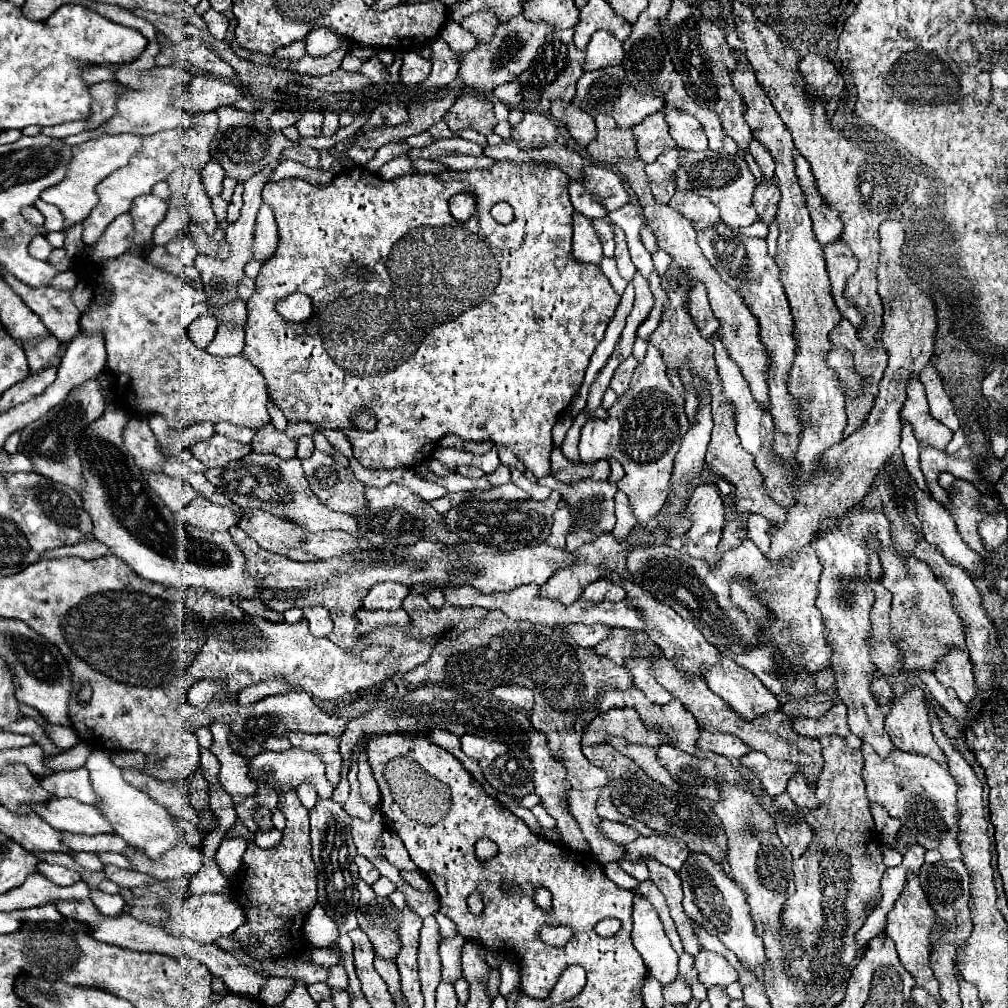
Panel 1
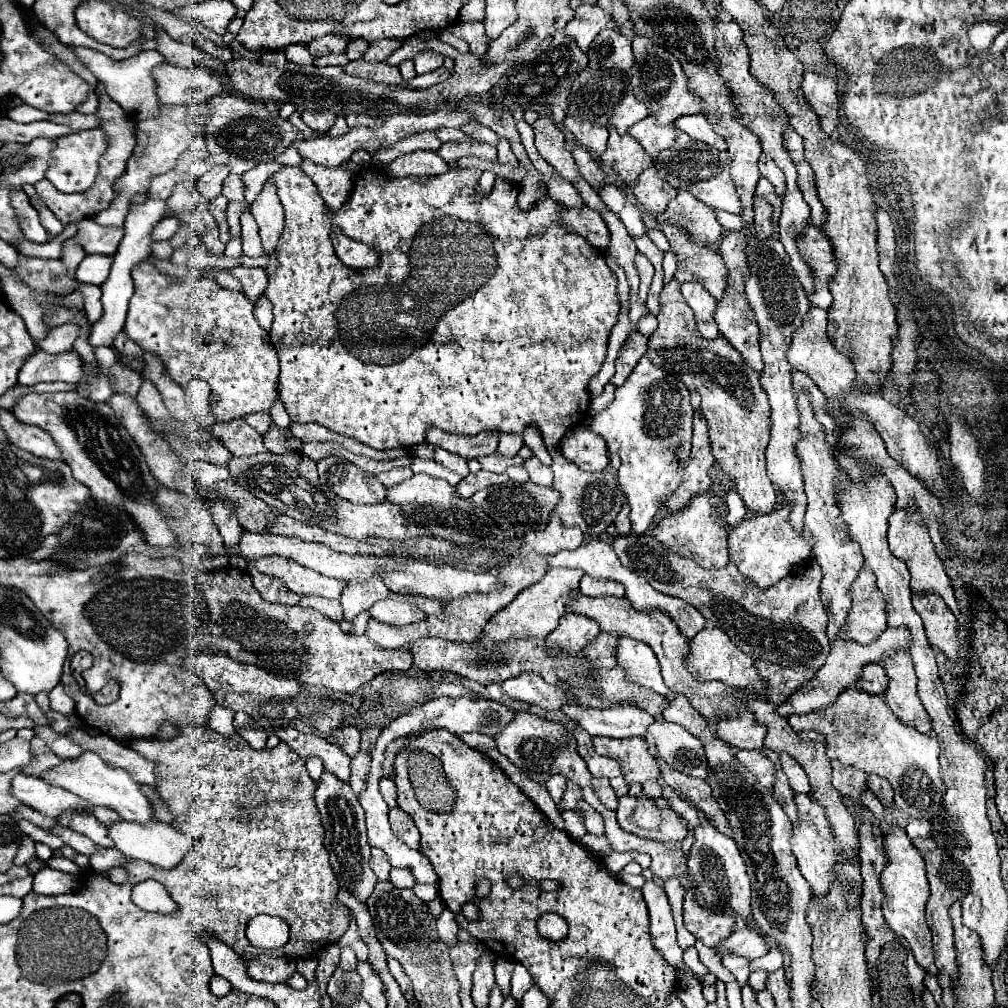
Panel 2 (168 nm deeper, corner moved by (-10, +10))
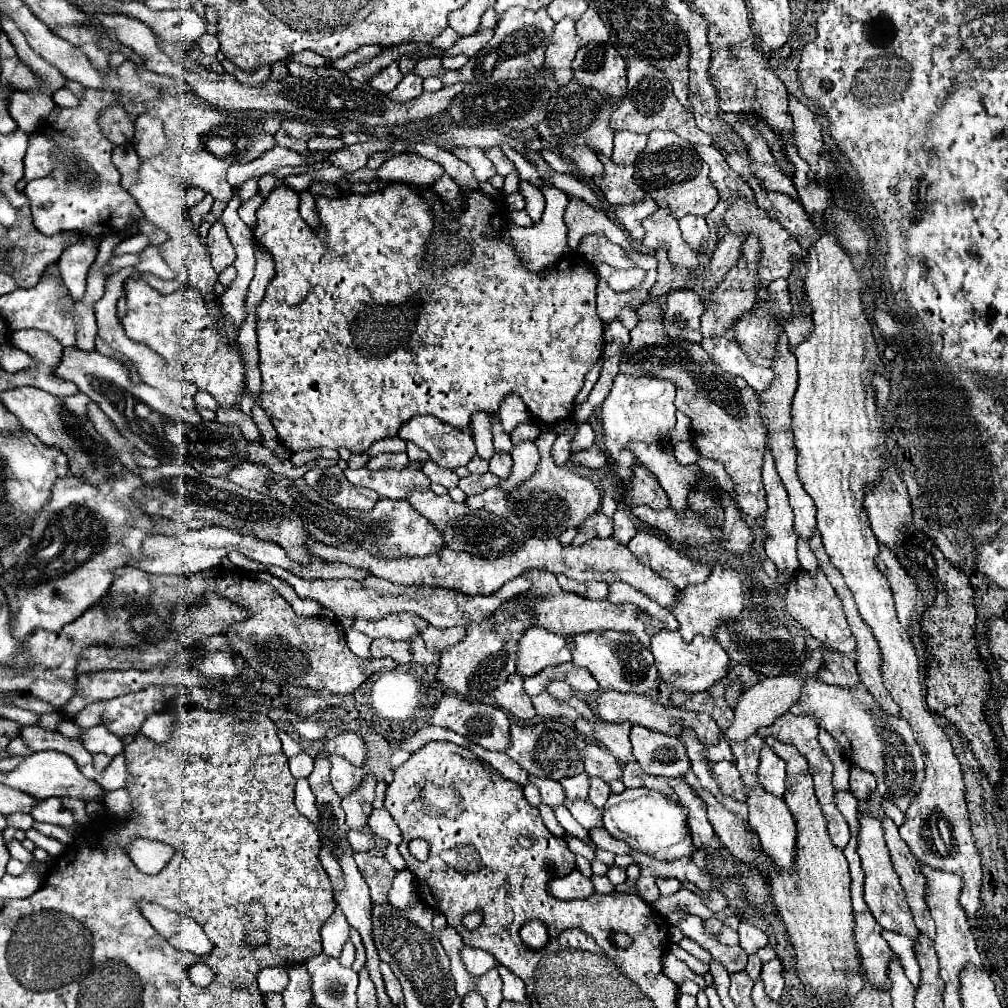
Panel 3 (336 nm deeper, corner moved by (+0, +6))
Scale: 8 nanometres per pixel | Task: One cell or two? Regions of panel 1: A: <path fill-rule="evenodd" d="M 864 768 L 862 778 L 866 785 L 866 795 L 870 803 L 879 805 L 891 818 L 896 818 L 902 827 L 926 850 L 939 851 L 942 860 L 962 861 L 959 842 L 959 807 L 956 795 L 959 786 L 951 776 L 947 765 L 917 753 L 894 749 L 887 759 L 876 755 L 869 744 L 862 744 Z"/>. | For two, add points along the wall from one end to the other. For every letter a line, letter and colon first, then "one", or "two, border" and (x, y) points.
A: one

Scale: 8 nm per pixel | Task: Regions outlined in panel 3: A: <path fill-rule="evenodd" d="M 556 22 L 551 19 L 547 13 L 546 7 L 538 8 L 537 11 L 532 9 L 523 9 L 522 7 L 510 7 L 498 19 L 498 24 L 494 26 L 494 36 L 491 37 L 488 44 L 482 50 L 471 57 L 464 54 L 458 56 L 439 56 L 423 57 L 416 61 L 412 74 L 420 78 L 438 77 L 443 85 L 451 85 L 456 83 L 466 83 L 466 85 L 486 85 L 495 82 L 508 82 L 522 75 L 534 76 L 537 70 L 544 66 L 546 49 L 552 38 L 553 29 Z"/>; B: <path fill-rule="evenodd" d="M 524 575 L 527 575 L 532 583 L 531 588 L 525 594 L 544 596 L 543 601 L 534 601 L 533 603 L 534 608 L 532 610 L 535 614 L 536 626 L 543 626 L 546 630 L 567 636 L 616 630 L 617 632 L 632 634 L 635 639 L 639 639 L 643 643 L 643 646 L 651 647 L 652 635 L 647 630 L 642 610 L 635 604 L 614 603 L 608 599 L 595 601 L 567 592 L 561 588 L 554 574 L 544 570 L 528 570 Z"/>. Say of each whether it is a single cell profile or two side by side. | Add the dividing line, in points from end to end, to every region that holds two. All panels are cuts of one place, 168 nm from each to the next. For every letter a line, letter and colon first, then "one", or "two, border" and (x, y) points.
A: two, border (469, 57), (460, 68), (454, 70), (446, 69), (441, 64), (443, 58)
B: one

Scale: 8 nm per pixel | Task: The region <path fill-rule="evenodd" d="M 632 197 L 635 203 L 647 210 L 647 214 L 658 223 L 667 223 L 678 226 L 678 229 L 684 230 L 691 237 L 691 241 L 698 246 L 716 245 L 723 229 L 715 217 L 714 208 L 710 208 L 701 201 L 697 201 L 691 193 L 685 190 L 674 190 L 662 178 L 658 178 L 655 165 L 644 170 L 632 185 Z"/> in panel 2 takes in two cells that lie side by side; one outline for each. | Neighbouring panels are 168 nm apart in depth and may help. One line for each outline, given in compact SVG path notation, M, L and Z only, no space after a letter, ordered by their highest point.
M655 165L644 170L632 185L632 197L635 203L647 210L647 214L657 219L665 212L667 205L677 197L678 191L658 178Z
M685 190L678 191L677 197L667 205L656 222L678 226L698 246L716 245L724 233L715 217L714 208L697 201Z

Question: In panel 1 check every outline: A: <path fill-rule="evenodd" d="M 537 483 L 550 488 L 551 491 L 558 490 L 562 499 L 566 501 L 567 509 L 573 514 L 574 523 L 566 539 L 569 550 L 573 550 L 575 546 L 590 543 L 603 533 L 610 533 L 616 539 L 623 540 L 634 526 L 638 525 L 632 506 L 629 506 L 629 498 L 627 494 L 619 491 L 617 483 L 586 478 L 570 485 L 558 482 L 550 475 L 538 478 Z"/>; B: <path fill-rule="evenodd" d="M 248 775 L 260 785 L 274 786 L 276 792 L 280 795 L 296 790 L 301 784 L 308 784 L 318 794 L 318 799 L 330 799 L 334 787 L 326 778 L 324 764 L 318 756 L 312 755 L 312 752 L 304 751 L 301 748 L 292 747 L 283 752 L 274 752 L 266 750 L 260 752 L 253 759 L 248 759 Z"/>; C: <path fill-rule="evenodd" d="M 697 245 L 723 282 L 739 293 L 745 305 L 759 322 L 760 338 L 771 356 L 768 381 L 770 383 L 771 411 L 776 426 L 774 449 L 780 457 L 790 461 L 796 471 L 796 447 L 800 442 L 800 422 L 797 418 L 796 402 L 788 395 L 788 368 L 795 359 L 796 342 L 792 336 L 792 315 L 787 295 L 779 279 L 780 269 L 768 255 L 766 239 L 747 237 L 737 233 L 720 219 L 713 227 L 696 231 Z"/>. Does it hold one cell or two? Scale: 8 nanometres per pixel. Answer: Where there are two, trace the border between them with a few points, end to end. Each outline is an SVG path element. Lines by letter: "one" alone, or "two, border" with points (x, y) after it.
A: two, border (618, 490), (613, 497), (615, 522), (610, 532)
B: one
C: one

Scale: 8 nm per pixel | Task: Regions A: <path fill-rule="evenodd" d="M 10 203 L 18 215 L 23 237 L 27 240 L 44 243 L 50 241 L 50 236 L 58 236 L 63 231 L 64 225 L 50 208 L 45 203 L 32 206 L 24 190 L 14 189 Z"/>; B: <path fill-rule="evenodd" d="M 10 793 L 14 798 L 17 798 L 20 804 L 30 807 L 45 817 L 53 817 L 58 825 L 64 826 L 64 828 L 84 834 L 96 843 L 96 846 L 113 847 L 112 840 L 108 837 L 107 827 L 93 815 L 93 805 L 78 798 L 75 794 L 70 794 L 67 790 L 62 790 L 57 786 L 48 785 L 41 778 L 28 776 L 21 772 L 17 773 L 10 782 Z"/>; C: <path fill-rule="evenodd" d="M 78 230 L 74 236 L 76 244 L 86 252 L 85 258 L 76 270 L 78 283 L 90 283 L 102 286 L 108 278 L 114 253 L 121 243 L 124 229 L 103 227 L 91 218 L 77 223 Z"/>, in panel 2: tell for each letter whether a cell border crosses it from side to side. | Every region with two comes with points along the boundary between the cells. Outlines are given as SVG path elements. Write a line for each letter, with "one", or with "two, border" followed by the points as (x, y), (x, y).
A: two, border (37, 207), (36, 210), (39, 215), (40, 224), (50, 235)
B: two, border (92, 813), (83, 809), (72, 808), (66, 809), (53, 818)
C: two, border (86, 254), (92, 252), (113, 254)

